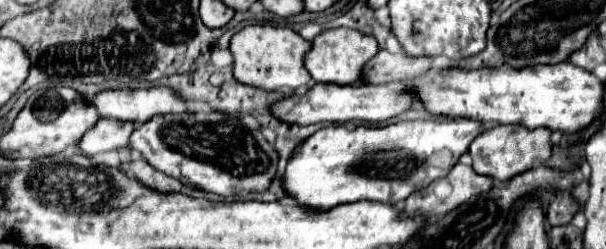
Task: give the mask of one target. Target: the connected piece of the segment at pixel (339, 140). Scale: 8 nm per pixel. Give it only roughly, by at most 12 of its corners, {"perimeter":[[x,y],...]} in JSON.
{"perimeter":[[327,126],[283,186],[315,210],[403,204],[489,126]]}

